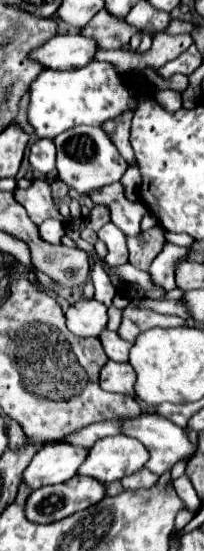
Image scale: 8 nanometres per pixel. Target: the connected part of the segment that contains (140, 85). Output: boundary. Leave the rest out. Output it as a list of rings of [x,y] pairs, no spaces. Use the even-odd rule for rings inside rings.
[[[92,61],[92,65],[74,71],[44,69],[30,87],[30,123],[34,125],[38,137],[48,139],[54,139],[62,131],[68,131],[76,125],[102,127],[104,121],[114,119],[128,109],[136,111],[138,95],[146,95],[150,91],[148,83],[142,81],[140,73],[120,75],[112,63],[104,61]]]

